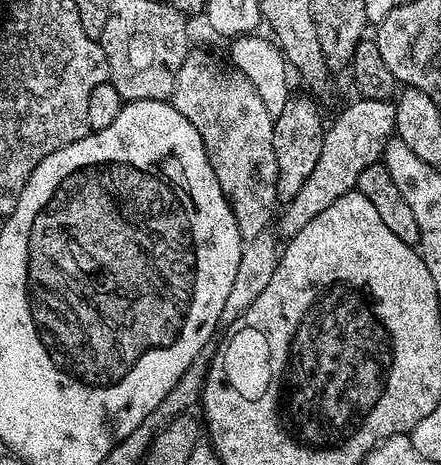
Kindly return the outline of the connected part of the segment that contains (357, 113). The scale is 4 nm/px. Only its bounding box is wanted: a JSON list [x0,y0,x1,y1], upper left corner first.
[279,98,396,237]

